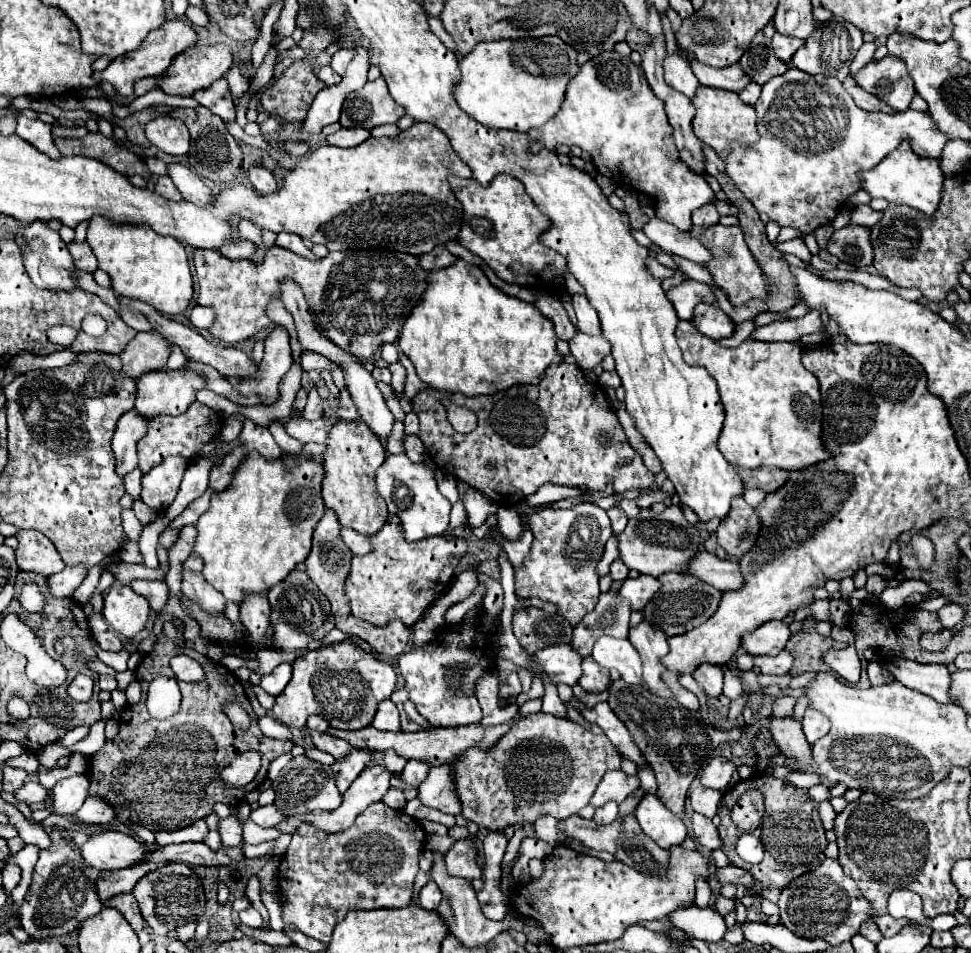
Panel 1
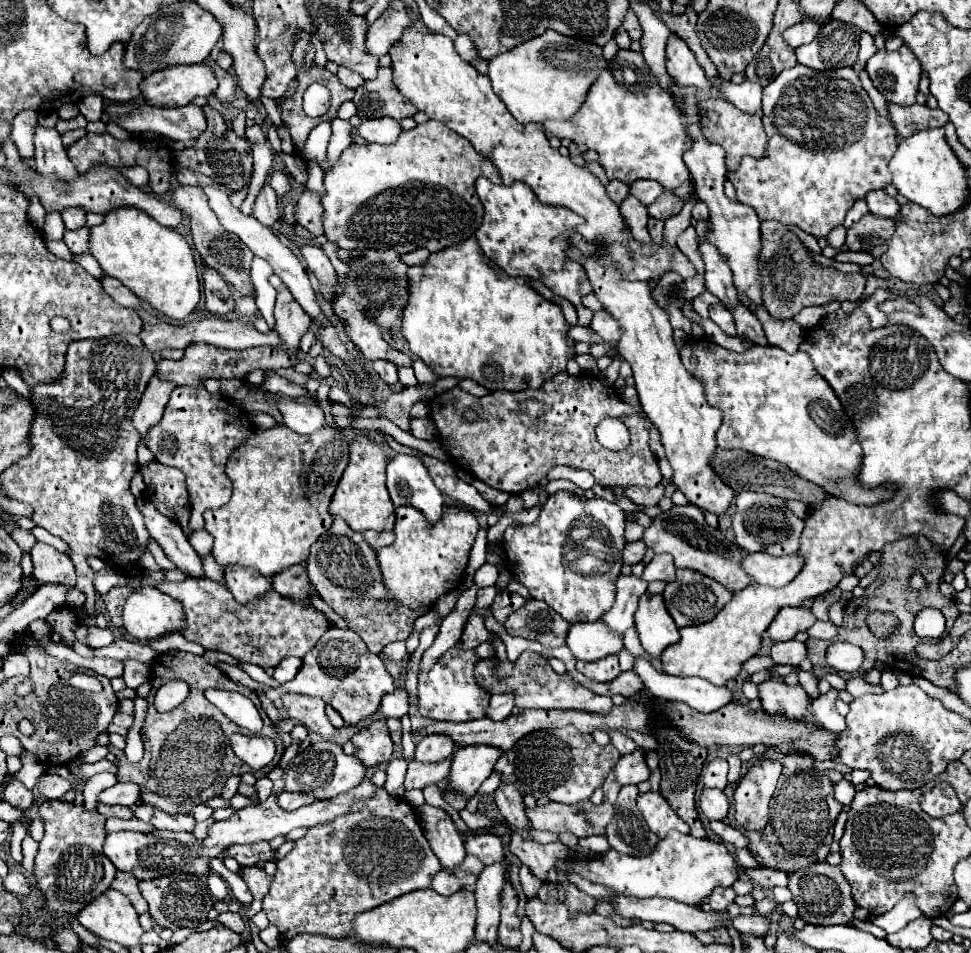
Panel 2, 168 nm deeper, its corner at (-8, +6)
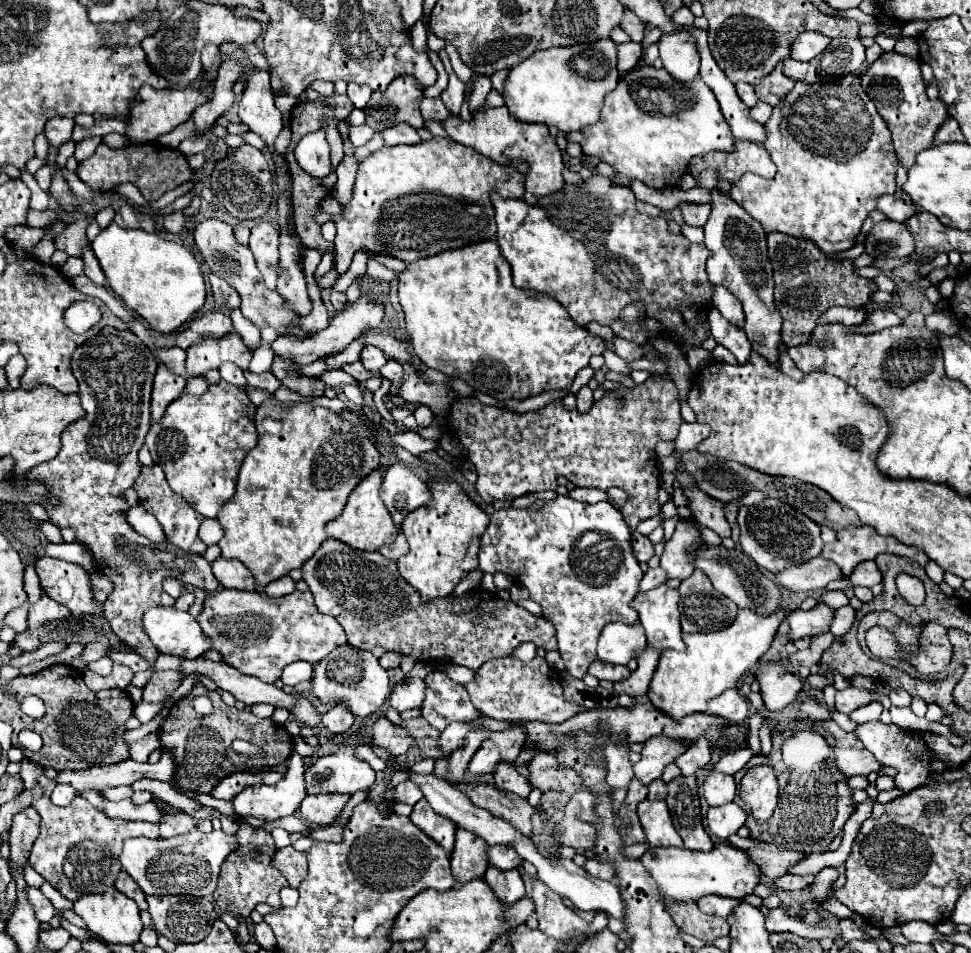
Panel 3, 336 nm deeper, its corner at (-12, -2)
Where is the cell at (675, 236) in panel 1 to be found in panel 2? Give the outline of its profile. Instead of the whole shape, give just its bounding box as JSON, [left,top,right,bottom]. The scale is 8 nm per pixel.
[700,242,738,308]

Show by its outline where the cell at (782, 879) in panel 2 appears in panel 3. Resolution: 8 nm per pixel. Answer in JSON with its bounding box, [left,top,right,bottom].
[772,876,814,892]

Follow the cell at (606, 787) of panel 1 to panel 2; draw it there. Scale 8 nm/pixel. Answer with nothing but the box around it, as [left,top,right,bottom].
[616,748,650,786]

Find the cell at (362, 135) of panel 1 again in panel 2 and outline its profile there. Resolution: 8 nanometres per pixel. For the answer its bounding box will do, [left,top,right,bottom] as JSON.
[356,118,402,144]

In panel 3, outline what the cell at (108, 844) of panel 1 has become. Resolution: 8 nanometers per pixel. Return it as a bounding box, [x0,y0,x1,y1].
[120,830,238,896]

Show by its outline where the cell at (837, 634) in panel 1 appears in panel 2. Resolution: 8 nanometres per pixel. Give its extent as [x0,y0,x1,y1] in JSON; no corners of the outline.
[806,622,838,640]

